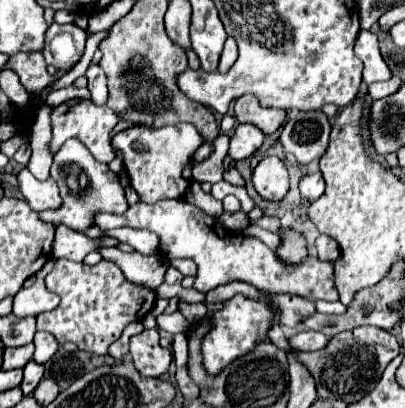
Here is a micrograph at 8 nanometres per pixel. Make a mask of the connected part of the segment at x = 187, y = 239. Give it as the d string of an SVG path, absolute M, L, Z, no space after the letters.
M163 199L155 205L139 203L127 209L123 215L101 213L95 217L95 225L101 229L117 229L117 227L133 227L133 229L147 229L159 235L159 255L167 261L173 259L193 259L197 263L197 281L195 289L207 293L219 285L227 285L233 281L245 281L255 285L259 291L269 291L271 295L277 293L291 293L305 299L321 299L321 301L339 301L339 293L333 281L333 265L321 261L313 255L307 255L301 263L285 263L279 261L277 253L269 249L257 237L245 237L241 233L227 233L227 229L215 217L207 217L201 209L191 205L183 199Z

